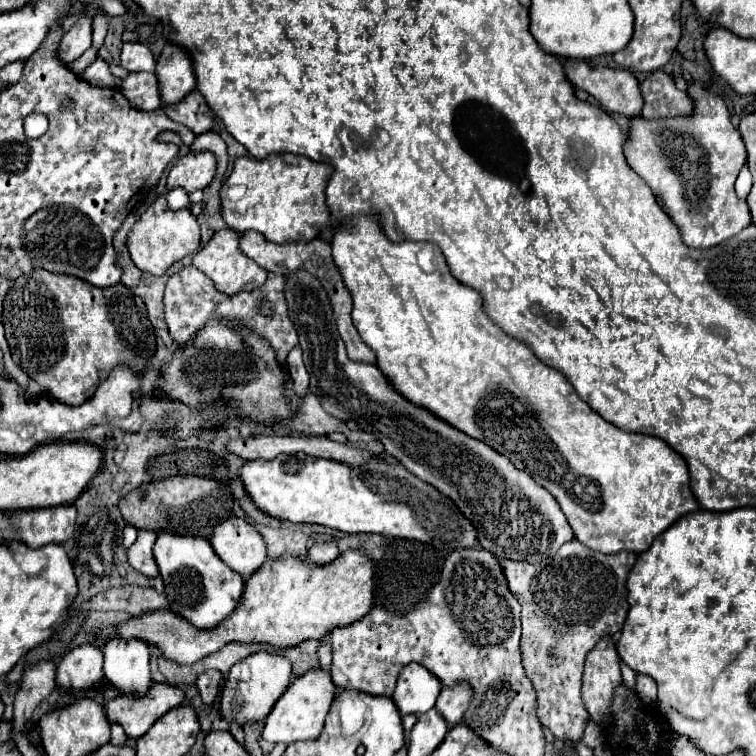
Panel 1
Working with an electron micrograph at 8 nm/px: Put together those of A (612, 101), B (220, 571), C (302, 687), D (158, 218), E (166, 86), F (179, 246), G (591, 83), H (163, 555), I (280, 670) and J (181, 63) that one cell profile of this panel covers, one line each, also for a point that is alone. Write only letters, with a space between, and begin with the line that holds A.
A G
B H
C
D F
E J
I

